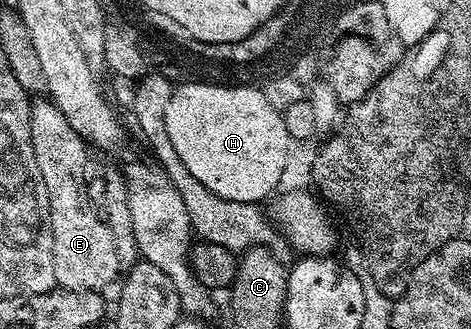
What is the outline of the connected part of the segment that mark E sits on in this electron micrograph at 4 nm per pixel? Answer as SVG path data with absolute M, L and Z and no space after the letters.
M38 97L31 102L30 132L32 133L32 153L36 153L36 165L40 165L40 177L44 177L44 189L48 189L48 205L50 206L50 220L52 221L52 269L54 270L55 284L67 291L81 291L83 293L101 292L103 290L101 287L106 287L114 278L116 278L115 280L119 278L120 268L116 261L116 249L112 246L112 233L108 233L106 220L96 210L95 204L94 207L90 204L90 195L86 192L86 150L88 150L88 144L85 139L81 139L78 136L76 129L72 129L72 125L68 125L64 113L60 113L60 109L53 99L49 97Z

